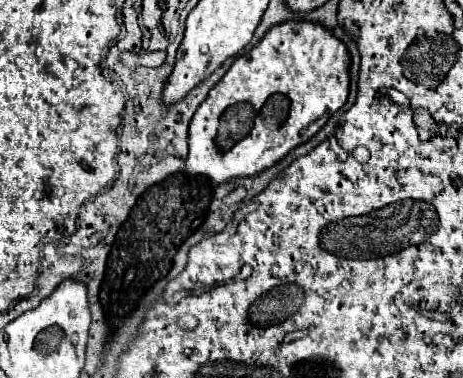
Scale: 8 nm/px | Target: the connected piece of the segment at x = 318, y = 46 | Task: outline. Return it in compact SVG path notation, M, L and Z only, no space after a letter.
M287 20L271 28L245 56L235 58L227 74L213 86L189 124L189 158L185 174L205 176L221 184L237 176L257 176L289 150L307 142L337 112L349 94L351 56L347 46L317 22Z

